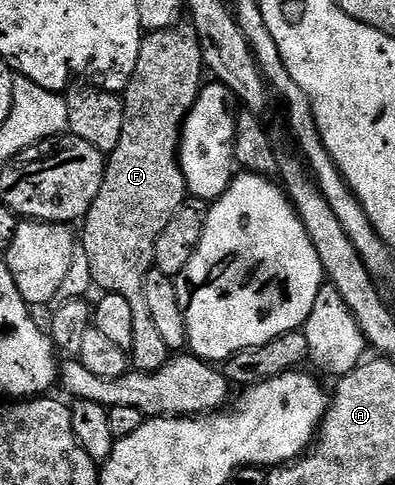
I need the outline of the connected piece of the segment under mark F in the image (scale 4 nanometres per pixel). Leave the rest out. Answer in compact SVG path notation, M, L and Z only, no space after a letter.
M185 22L175 28L148 33L139 46L139 62L135 62L135 70L129 79L129 85L123 93L125 117L123 118L123 134L119 137L119 146L108 153L105 161L105 177L103 186L99 186L99 194L95 202L91 202L91 210L85 215L83 227L79 232L79 244L87 254L90 262L90 274L93 284L101 287L102 293L119 294L119 298L127 298L131 305L131 315L135 331L131 349L131 364L138 372L156 372L171 359L171 350L167 342L163 342L159 330L155 330L155 322L151 319L151 306L147 298L143 298L143 282L149 272L154 271L153 255L155 242L159 234L163 234L163 226L175 218L175 210L179 210L187 199L187 189L179 153L181 151L181 125L185 123L191 106L195 106L197 96L203 87L203 65L201 63L201 43L192 23Z

